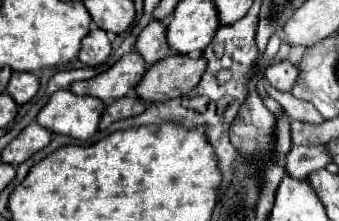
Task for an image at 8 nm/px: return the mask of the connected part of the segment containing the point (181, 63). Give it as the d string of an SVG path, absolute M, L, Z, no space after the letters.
M171 54L161 62L149 66L145 78L137 84L137 96L145 102L165 102L185 96L193 90L207 68L205 56L191 58L187 54Z

